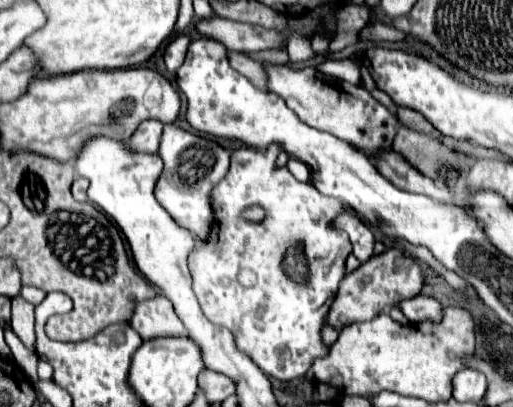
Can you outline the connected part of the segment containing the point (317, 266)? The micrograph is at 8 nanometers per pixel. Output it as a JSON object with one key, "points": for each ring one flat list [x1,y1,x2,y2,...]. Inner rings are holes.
{"points":[[240,148,232,152,228,174,210,192,216,218,212,232,206,242,196,244,194,252,188,258,188,264,190,274,194,278,196,298,202,306,202,312,206,312,208,320,228,328,234,334,238,350,248,354,266,376,272,376,276,380,292,380,302,378,308,372,314,358,324,356,328,352,328,346,320,338,320,330,324,326,326,312,330,310,330,302,334,302,334,296,338,292,338,284,346,276,344,262,350,254,350,240,346,240,344,232,334,232,330,228,330,220,338,212,342,212,342,204,338,200,322,196,310,182,298,182,286,166,276,168,278,154,278,148,266,148,266,152,258,152,254,148],[254,202,264,206,266,210,266,218,258,224,246,222,240,216,240,212],[316,212,328,218,324,230,328,230,330,242,320,243,315,248,315,243,309,243,310,238,322,238,322,224,318,226],[298,243,304,245,304,256,308,258,308,276,304,282,292,280,284,270,286,254]]}

